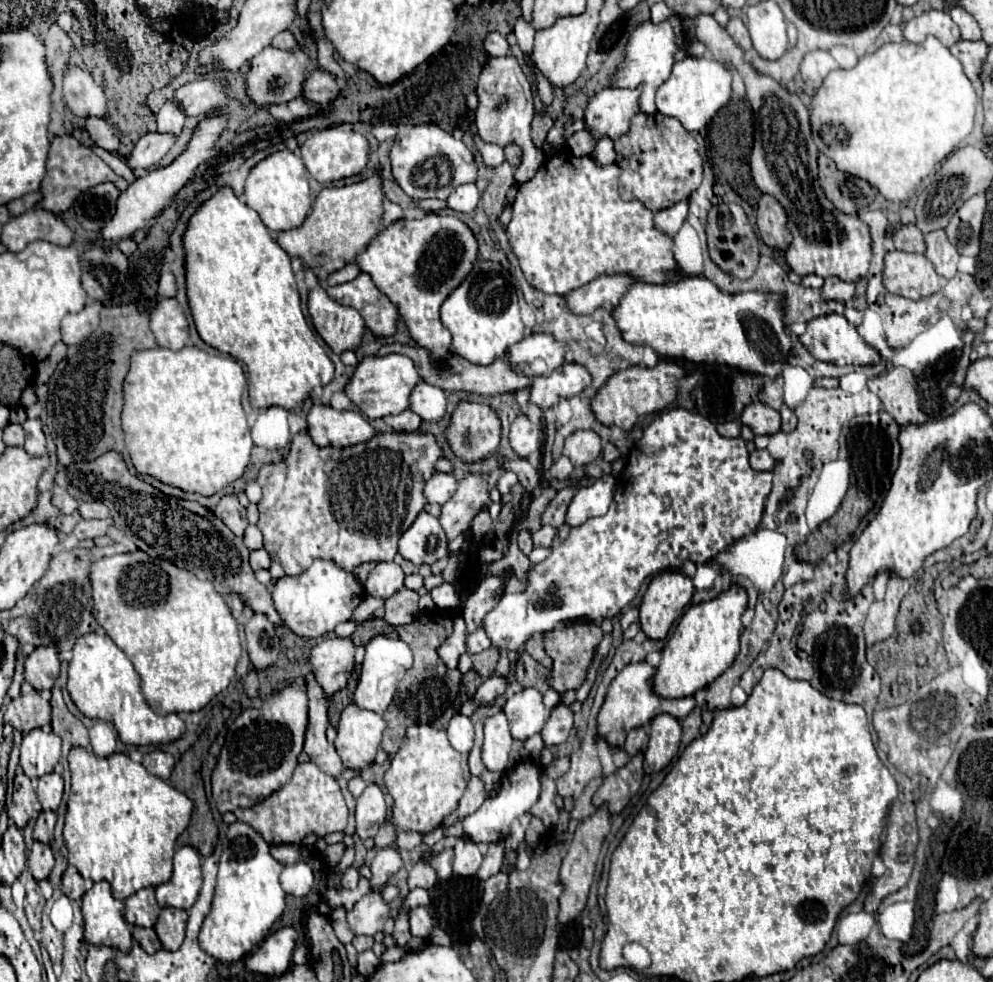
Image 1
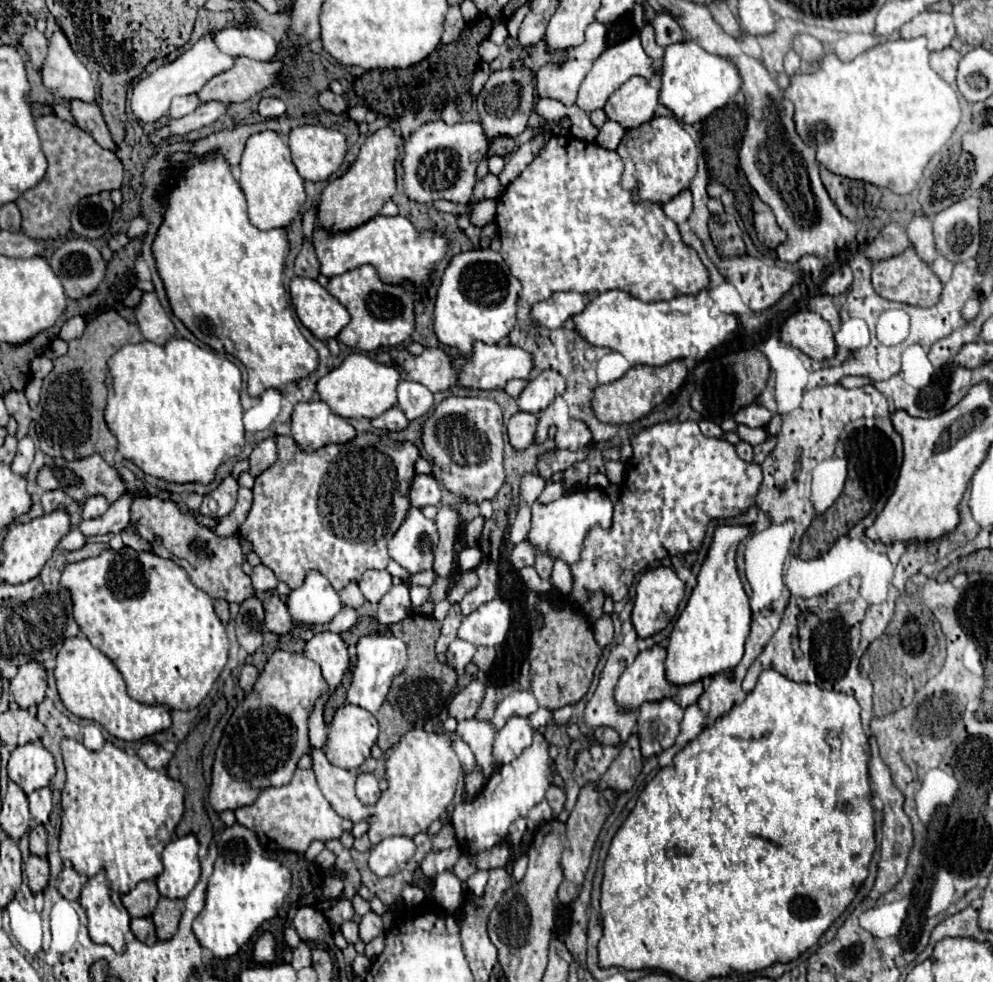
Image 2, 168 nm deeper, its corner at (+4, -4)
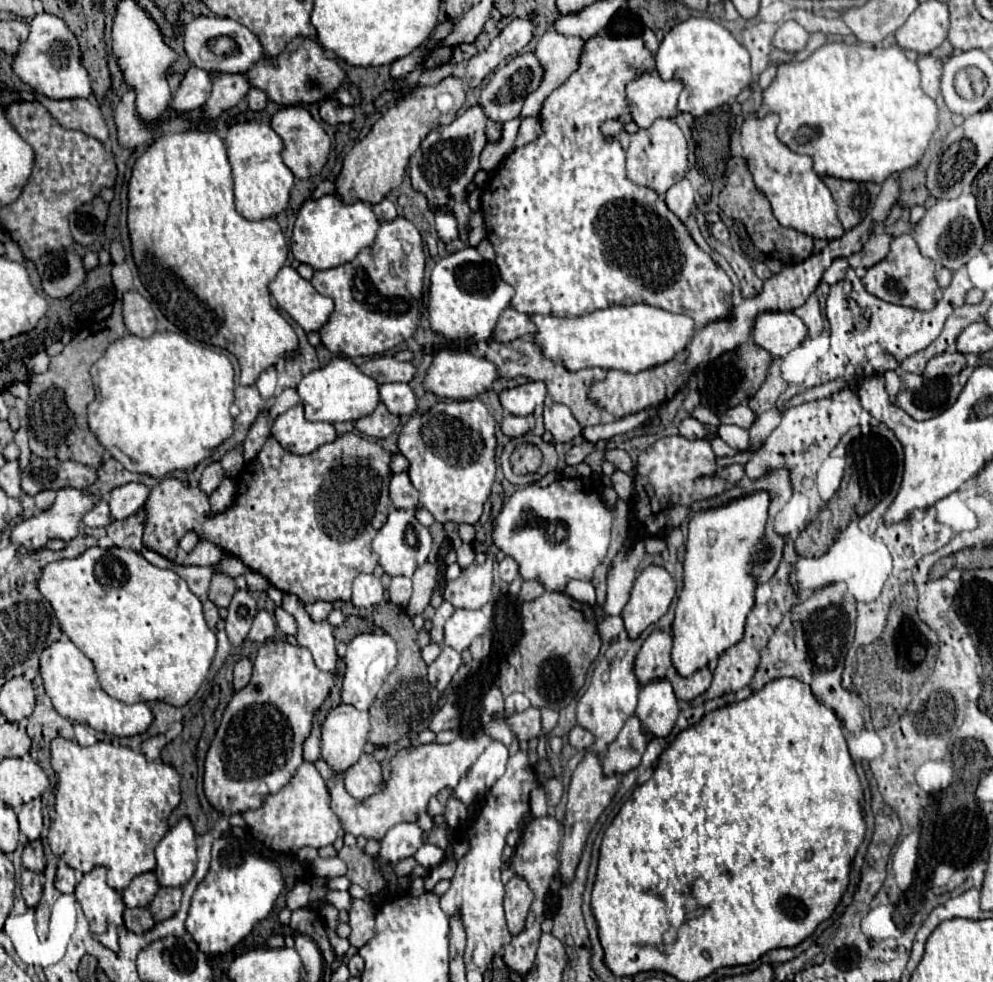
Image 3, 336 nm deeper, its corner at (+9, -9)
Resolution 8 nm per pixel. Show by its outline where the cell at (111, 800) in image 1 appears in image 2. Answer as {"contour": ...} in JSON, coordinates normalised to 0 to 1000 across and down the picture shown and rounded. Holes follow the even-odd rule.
{"contour":[[[64,753],[62,755],[62,769],[64,769],[64,779],[66,779],[66,797],[62,803],[62,844],[59,846],[59,869],[62,875],[70,877],[73,883],[77,887],[81,887],[81,891],[93,893],[99,887],[107,889],[107,895],[111,897],[113,907],[127,911],[129,907],[133,907],[141,897],[149,897],[149,895],[157,895],[157,891],[161,891],[161,887],[165,887],[163,881],[163,867],[165,863],[175,854],[175,844],[181,838],[183,830],[185,830],[185,801],[181,795],[175,795],[167,789],[167,785],[157,785],[157,783],[149,783],[137,769],[129,769],[127,765],[115,761],[113,757],[107,757],[101,765],[89,765],[81,755],[75,753]]]}

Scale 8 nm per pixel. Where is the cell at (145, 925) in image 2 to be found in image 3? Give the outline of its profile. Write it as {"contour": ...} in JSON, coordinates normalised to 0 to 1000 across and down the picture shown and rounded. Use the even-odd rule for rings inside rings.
{"contour":[[[126,925],[124,935],[126,935],[126,943],[138,951],[144,951],[156,943],[150,925]]]}

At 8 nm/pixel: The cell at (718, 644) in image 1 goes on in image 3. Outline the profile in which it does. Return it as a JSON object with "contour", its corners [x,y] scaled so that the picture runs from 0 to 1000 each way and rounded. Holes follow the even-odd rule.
{"contour":[[[764,499],[734,509],[726,515],[704,519],[694,530],[694,544],[688,570],[688,601],[684,605],[684,613],[680,619],[678,666],[676,666],[678,676],[686,688],[696,688],[700,682],[712,678],[718,670],[722,670],[726,664],[730,664],[734,658],[742,656],[748,650],[752,625],[760,615],[762,589],[758,587],[758,578],[762,572],[774,570],[778,566],[778,558],[768,552],[774,511],[776,503],[772,499]]]}

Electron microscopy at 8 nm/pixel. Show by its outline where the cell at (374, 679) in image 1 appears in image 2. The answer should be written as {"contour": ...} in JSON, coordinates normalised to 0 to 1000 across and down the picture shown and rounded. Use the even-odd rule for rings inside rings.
{"contour":[[[369,647],[361,653],[359,661],[361,661],[361,673],[356,679],[354,698],[350,702],[350,716],[361,718],[361,720],[373,724],[375,728],[379,728],[393,704],[397,689],[403,687],[409,679],[409,673],[411,673],[409,657],[403,651],[399,651],[397,647]]]}

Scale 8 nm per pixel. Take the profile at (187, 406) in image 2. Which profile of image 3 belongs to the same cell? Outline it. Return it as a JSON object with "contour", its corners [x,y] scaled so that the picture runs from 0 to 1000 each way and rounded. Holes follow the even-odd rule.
{"contour":[[[158,336],[154,342],[150,344],[140,344],[134,340],[126,340],[124,344],[112,348],[106,356],[106,360],[94,369],[92,373],[92,387],[96,393],[96,407],[90,411],[88,415],[88,428],[90,428],[90,436],[92,440],[98,444],[98,448],[108,456],[108,460],[120,468],[130,481],[142,481],[142,483],[150,483],[156,487],[164,487],[166,483],[174,481],[174,479],[194,479],[204,466],[212,464],[212,458],[217,454],[221,454],[225,448],[229,448],[235,442],[235,426],[233,426],[233,411],[235,411],[235,373],[231,369],[231,365],[225,358],[217,358],[212,354],[204,354],[198,352],[194,348],[190,348],[188,344],[170,338],[170,336]]]}

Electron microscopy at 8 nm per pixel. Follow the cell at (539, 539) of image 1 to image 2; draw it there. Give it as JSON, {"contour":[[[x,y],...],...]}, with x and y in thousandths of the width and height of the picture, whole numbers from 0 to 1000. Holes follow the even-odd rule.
{"contour":[[[526,551],[518,557],[518,561],[514,563],[514,571],[520,579],[526,579],[530,575],[538,575],[538,567],[540,567],[540,559],[536,557],[536,553]]]}

